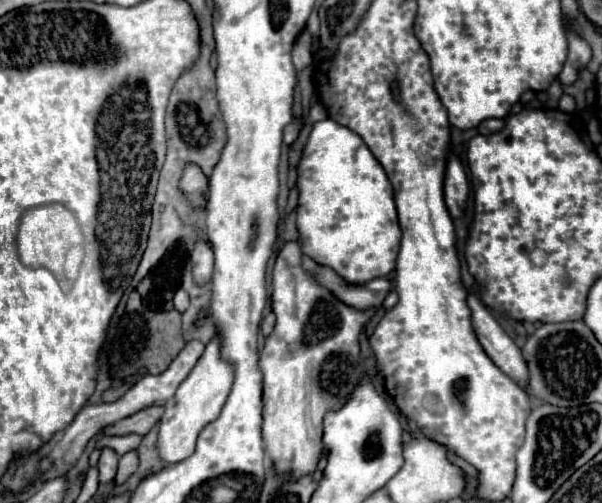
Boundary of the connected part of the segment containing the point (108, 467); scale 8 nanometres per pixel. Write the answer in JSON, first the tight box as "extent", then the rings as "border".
{"extent":[98,448,118,484],"border":[[[104,448],[102,456],[98,460],[98,470],[100,470],[100,482],[102,484],[114,482],[116,466],[118,466],[118,454],[112,448]]]}

